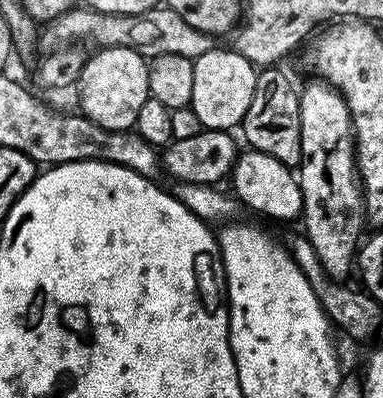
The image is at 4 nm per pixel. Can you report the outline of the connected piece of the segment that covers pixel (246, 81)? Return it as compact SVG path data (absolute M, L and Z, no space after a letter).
M213 45L208 52L192 60L194 65L194 93L192 94L191 108L198 117L201 128L206 131L231 132L232 127L239 128L246 117L246 109L250 109L250 97L254 97L254 85L258 74L257 68L246 57L227 47Z

